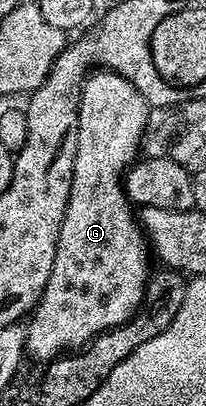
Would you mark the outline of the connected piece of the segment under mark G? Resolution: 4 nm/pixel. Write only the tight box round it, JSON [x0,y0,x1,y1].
[25,68,152,364]

